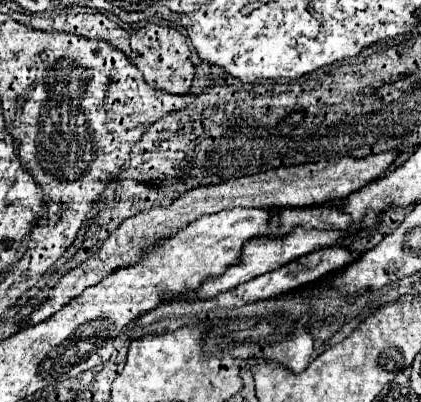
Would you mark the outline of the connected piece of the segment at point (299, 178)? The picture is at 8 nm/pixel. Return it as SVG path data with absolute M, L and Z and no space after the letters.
M381 152L381 154L369 154L365 158L353 158L353 156L341 156L331 160L321 160L317 164L297 164L287 168L271 168L267 172L259 172L253 176L241 176L231 178L221 184L207 184L199 188L191 188L191 192L185 192L183 196L175 198L171 204L163 208L151 208L151 212L139 212L139 216L131 216L131 220L123 220L115 232L107 236L107 240L93 250L87 260L71 270L67 270L59 284L53 286L53 296L41 300L41 304L33 306L31 314L21 320L19 328L35 326L41 320L55 314L61 306L65 306L71 298L79 296L83 288L103 280L103 276L111 274L111 270L121 268L123 264L135 264L139 260L141 248L147 248L157 238L173 236L177 230L185 228L187 224L195 222L203 214L215 214L221 210L231 210L235 206L245 208L293 208L293 206L319 206L327 204L329 200L341 200L349 196L355 190L361 190L369 182L377 180L381 174L389 170L389 166L399 158L399 152Z

